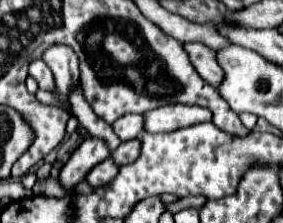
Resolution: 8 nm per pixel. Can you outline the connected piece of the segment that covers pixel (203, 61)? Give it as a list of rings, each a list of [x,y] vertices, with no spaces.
[[[184,43],[184,49],[188,51],[190,61],[192,61],[194,69],[198,71],[198,75],[204,81],[208,81],[214,89],[218,89],[220,83],[224,81],[224,75],[222,75],[222,67],[218,65],[216,51],[202,43]]]

